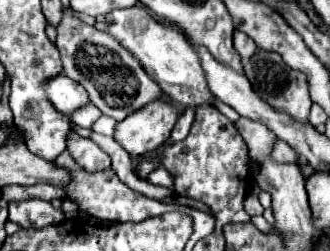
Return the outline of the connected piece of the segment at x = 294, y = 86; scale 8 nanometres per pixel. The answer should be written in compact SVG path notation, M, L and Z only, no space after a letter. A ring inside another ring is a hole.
M259 49L247 63L245 63L245 75L249 79L249 83L253 85L253 89L259 93L259 97L263 101L267 101L269 105L273 105L279 111L285 111L289 115L293 115L297 121L307 121L309 117L309 109L311 109L311 99L309 99L309 85L307 85L307 77L295 69L291 69L281 57L279 53L271 53L271 51L263 51Z

